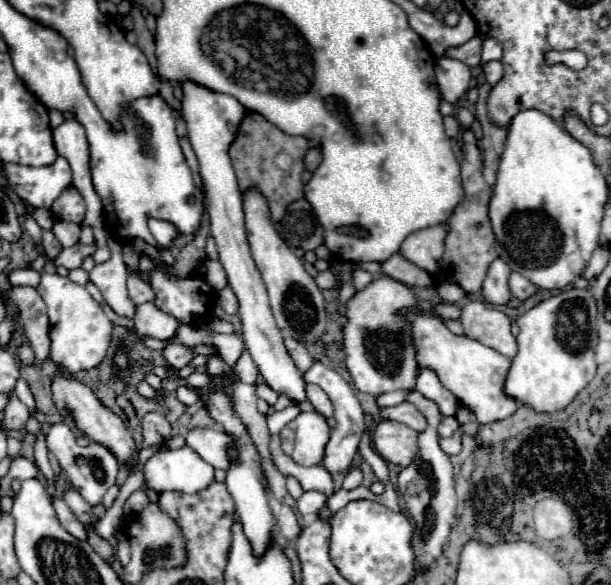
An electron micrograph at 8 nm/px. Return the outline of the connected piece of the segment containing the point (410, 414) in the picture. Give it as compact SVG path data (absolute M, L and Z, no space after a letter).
M401 403L401 405L395 405L395 407L381 407L381 417L405 423L415 431L425 429L425 417L411 403Z

